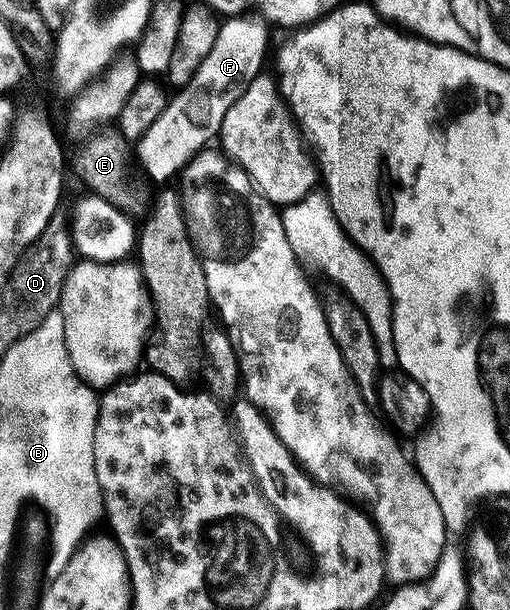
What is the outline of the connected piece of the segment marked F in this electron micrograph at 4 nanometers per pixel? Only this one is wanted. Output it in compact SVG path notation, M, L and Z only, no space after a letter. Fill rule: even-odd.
M247 16L228 17L217 29L215 45L200 63L188 83L182 89L182 96L173 97L147 133L138 140L135 154L150 180L163 182L179 171L198 151L206 147L209 138L220 133L227 110L235 99L262 71L263 58L267 50L268 25L259 18L249 20Z

